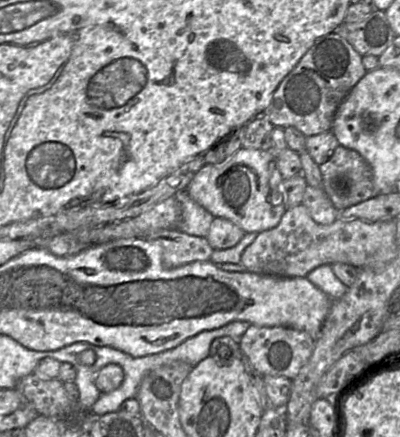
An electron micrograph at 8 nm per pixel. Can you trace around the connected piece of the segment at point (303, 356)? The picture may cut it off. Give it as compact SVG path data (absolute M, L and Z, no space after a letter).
M251 324L239 340L241 352L262 376L295 379L312 355L315 339L306 331L285 326L262 327Z

